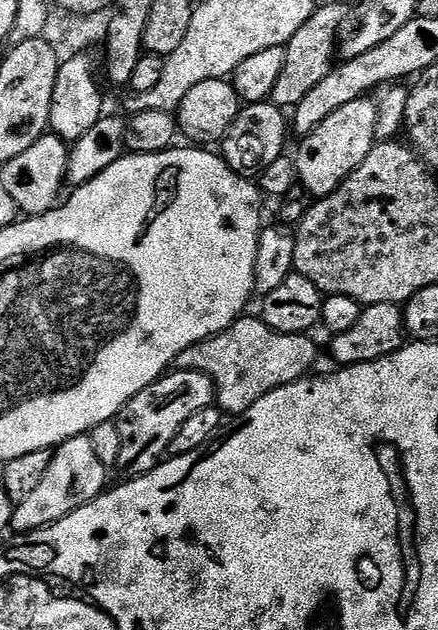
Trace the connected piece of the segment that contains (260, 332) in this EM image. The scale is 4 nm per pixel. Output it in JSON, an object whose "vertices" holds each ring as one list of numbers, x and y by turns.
{"vertices":[[241,317,222,333,190,345,174,364,178,371,206,373,216,390,215,402,228,417,246,413,246,409,250,409,254,401,262,401,266,393,274,393,274,389,282,389,282,385,305,378,316,363,316,343,311,334,278,333,270,329,263,318,248,318]]}

